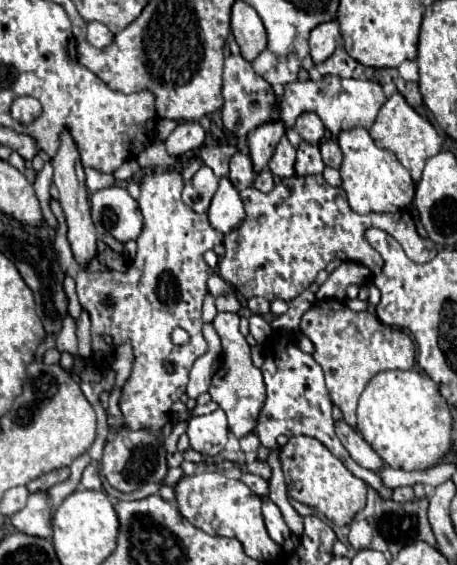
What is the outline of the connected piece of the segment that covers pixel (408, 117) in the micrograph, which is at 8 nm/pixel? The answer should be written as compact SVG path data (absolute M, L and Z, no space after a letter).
M393 93L385 105L379 109L379 115L373 123L373 127L369 129L369 135L373 137L375 145L381 147L381 149L387 149L387 151L393 151L395 157L399 159L399 163L411 173L413 181L419 181L421 177L421 171L425 167L425 161L433 155L439 153L441 149L441 139L435 131L435 127L425 119L421 117L405 99L403 95L399 93Z

